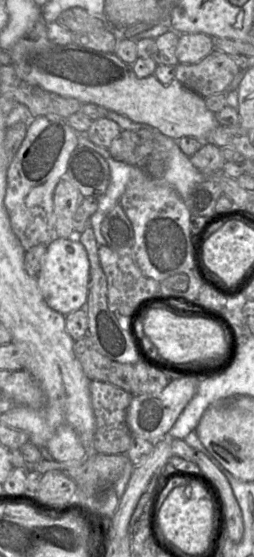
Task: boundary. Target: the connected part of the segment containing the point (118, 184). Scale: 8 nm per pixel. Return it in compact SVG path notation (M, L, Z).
M78 133L78 146L88 147L98 152L109 164L111 182L104 195L98 198L98 209L90 216L90 226L99 246L105 246L106 241L101 233L101 223L107 212L118 202L126 191L128 184L137 177L147 177L142 167L129 165L115 160L109 150L94 144L86 133Z

